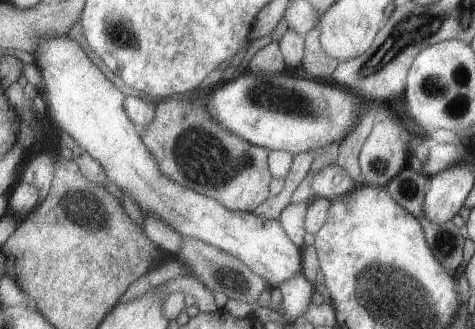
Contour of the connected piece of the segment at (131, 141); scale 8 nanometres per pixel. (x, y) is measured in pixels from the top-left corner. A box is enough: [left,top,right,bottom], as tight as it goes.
[36,35,303,289]

